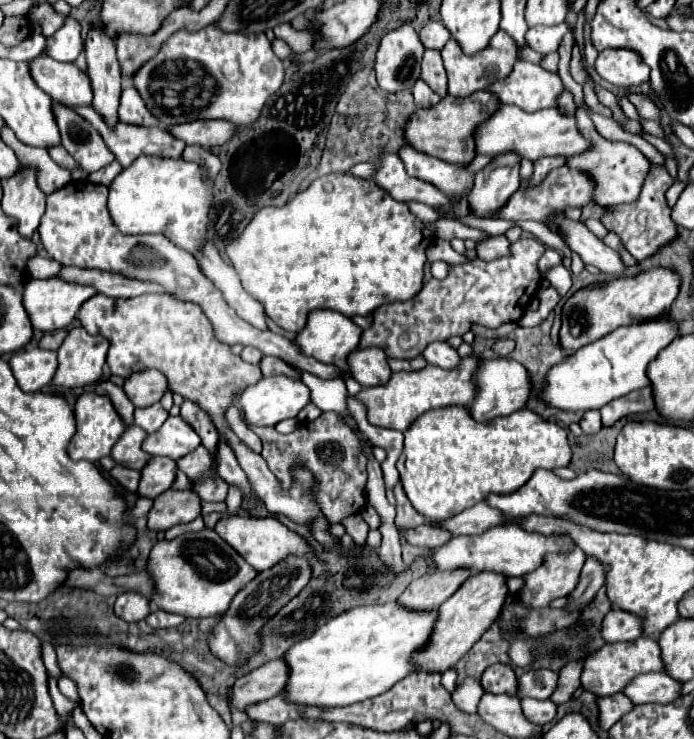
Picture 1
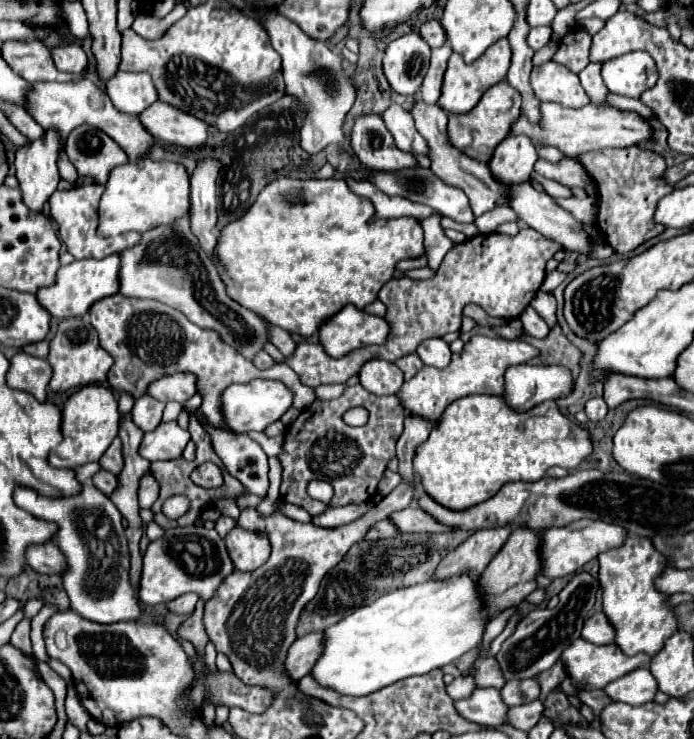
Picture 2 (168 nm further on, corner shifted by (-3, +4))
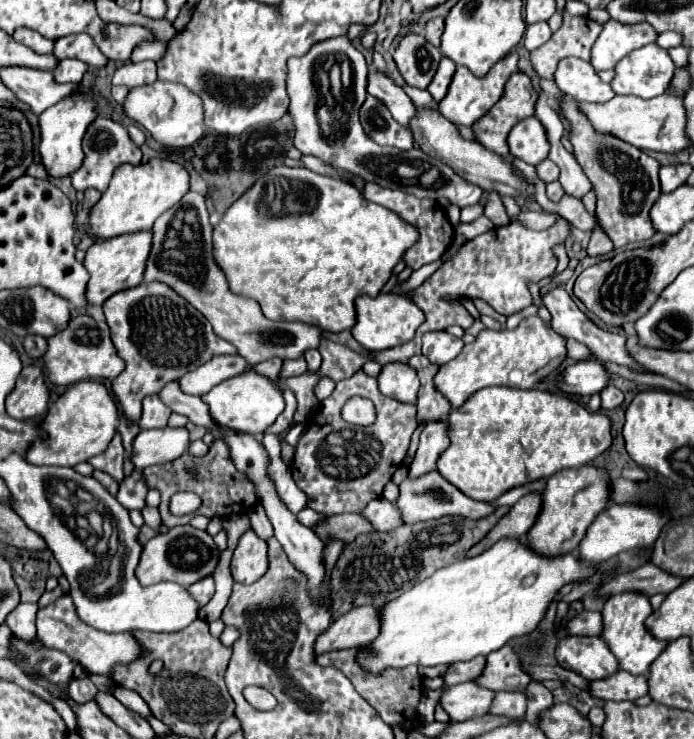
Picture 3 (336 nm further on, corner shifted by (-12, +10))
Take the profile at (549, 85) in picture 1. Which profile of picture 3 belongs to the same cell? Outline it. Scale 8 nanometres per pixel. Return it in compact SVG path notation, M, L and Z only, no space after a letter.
M564 58L560 60L554 80L560 90L572 96L578 102L604 102L614 96L610 84L604 84L592 64L580 58Z

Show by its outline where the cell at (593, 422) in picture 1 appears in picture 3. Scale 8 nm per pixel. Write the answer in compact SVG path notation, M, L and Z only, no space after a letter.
M606 386L602 392L600 392L600 398L602 398L602 410L612 410L616 406L622 404L624 400L624 394L616 388L616 386Z

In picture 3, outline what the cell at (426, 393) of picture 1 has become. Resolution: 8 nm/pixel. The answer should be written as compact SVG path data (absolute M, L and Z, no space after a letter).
M538 316L522 320L514 330L502 328L496 332L484 328L476 340L472 344L466 344L454 360L440 366L438 374L434 376L434 386L450 402L452 408L460 408L460 404L464 404L466 398L476 390L490 386L534 388L536 382L544 380L562 364L566 358L564 344L564 338L544 326Z

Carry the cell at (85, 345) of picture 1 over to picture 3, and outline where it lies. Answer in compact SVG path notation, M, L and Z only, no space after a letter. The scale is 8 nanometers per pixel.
M88 314L74 316L62 332L48 338L48 352L44 354L44 364L50 372L50 380L58 386L70 386L82 380L100 380L100 378L112 380L126 366L110 340L110 330L106 322L96 320Z

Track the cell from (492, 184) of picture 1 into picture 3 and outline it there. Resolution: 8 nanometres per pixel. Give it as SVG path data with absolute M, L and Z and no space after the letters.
M530 116L512 128L508 136L508 146L514 158L534 166L546 160L550 150L548 140L544 136L544 126L536 120L536 116Z

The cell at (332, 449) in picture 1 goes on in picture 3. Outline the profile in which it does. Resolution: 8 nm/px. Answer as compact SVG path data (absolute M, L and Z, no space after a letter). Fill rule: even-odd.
M360 370L360 372L356 372L356 376L338 382L332 396L328 396L328 400L322 400L318 410L308 418L306 432L298 440L296 454L294 454L294 460L290 464L292 478L294 478L296 486L300 486L300 490L304 490L310 496L308 506L312 510L316 510L316 512L322 512L326 516L342 514L342 512L362 512L370 500L380 498L382 488L390 482L392 474L402 464L402 460L406 456L406 450L410 446L410 436L416 430L416 426L418 426L416 424L416 406L386 398L378 390L376 378L366 376ZM352 396L364 396L364 398L374 402L374 406L378 408L378 418L376 418L376 422L372 426L366 426L366 428L364 426L348 426L342 420L340 410L346 404L346 400L350 400Z

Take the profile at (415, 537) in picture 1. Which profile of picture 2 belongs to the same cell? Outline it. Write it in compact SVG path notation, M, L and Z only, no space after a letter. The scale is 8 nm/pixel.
M381 520L377 522L367 534L365 534L365 540L377 540L377 538L389 538L389 536L395 536L399 534L399 530L395 530L393 524L389 524L387 520Z

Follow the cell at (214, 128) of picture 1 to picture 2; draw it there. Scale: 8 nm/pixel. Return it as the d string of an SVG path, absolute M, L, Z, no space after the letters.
M153 102L143 114L139 114L145 130L151 130L151 136L159 144L199 148L207 140L207 124L199 118L167 106L167 102Z

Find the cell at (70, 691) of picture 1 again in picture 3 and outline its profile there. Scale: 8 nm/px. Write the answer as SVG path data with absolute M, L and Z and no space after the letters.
M18 604L4 620L4 624L14 632L14 636L18 636L24 642L38 642L36 636L36 612L38 606L36 604Z

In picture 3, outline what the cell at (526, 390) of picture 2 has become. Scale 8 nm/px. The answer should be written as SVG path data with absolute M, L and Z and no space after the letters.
M576 362L562 372L562 392L590 396L608 384L608 374L598 362Z

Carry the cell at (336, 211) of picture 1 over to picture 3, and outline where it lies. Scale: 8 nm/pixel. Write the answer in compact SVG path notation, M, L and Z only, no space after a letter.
M276 166L276 168L268 170L242 198L238 198L226 210L224 218L214 228L214 256L216 256L216 262L220 264L222 272L226 274L230 292L238 294L238 296L244 296L244 298L256 300L260 304L260 308L262 308L262 312L264 312L266 318L270 318L270 320L286 320L286 322L304 322L304 324L312 324L312 326L318 326L318 328L328 330L328 332L342 332L342 330L350 330L352 324L356 322L354 298L362 296L362 294L378 296L380 290L382 290L382 286L392 276L392 268L402 260L404 252L408 248L412 248L412 244L418 242L418 238L420 238L420 232L418 232L416 226L404 222L392 210L388 210L388 208L384 208L380 204L368 202L356 186L346 184L344 180L338 180L338 178L330 178L330 176L322 176L322 174L310 172L308 168Z

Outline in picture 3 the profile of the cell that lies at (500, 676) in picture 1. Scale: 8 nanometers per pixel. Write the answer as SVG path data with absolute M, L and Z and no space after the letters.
M476 656L472 660L452 664L446 670L444 680L446 680L448 686L460 684L460 682L468 682L468 680L476 680L484 672L484 668L486 668L486 656Z

